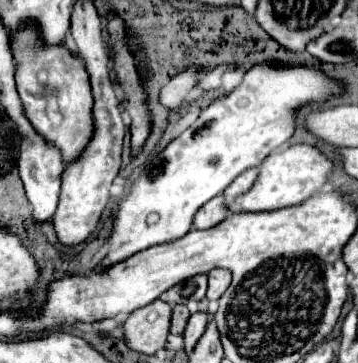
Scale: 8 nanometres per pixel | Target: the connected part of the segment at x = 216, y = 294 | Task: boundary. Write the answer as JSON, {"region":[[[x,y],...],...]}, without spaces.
{"region":[[[213,269],[209,273],[209,289],[207,289],[207,299],[217,301],[229,287],[231,283],[231,273],[227,269]]]}

